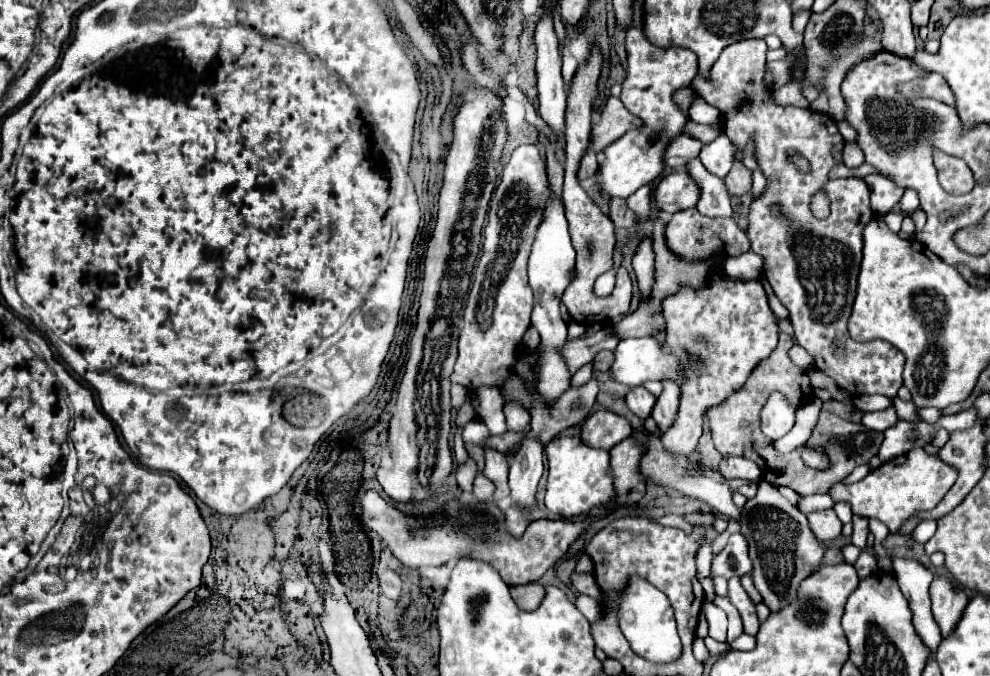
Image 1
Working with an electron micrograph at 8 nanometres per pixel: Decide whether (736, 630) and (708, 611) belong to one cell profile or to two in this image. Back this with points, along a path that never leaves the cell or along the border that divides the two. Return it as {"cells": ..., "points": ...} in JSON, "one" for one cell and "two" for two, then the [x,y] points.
{"cells":"two","points":[[714,602],[719,608],[722,608],[726,612],[728,618],[727,641]]}

